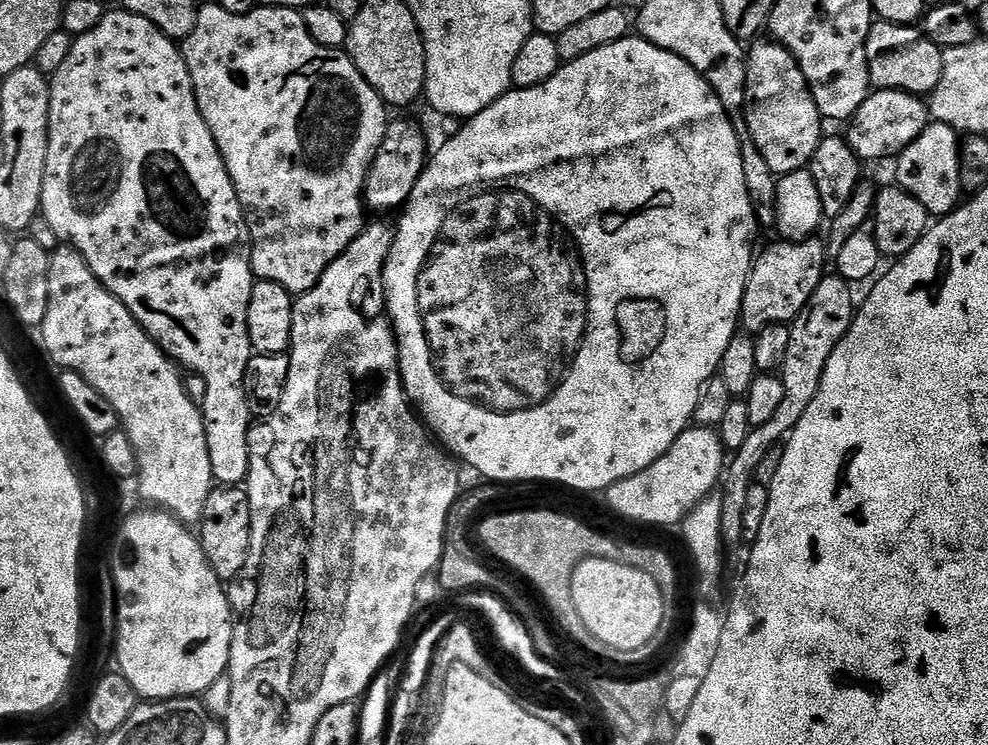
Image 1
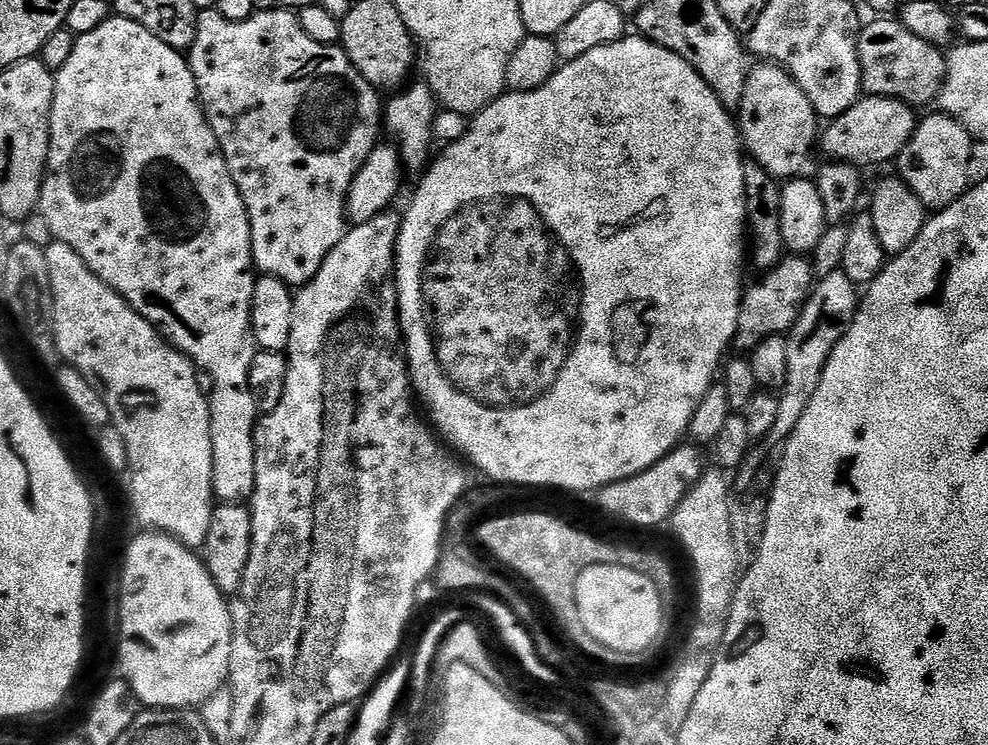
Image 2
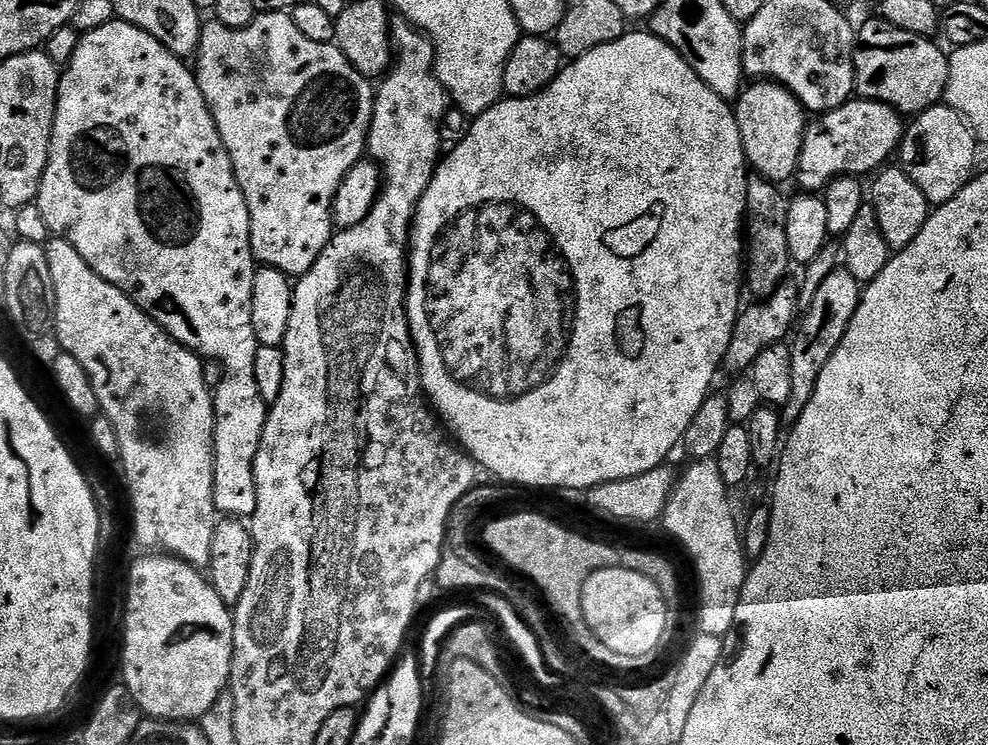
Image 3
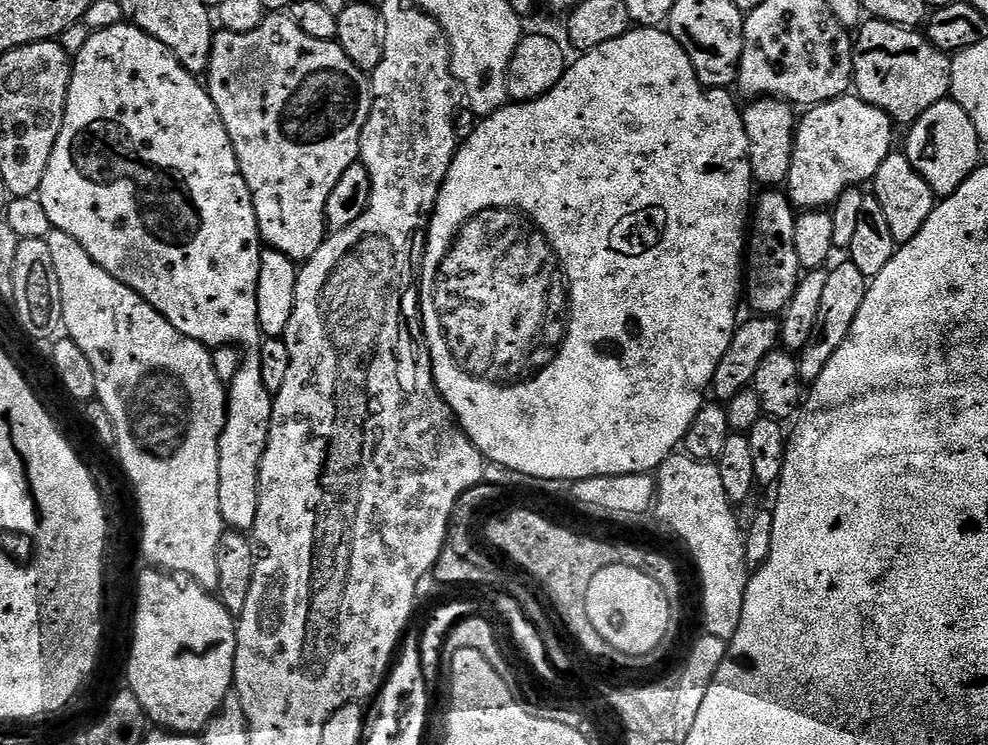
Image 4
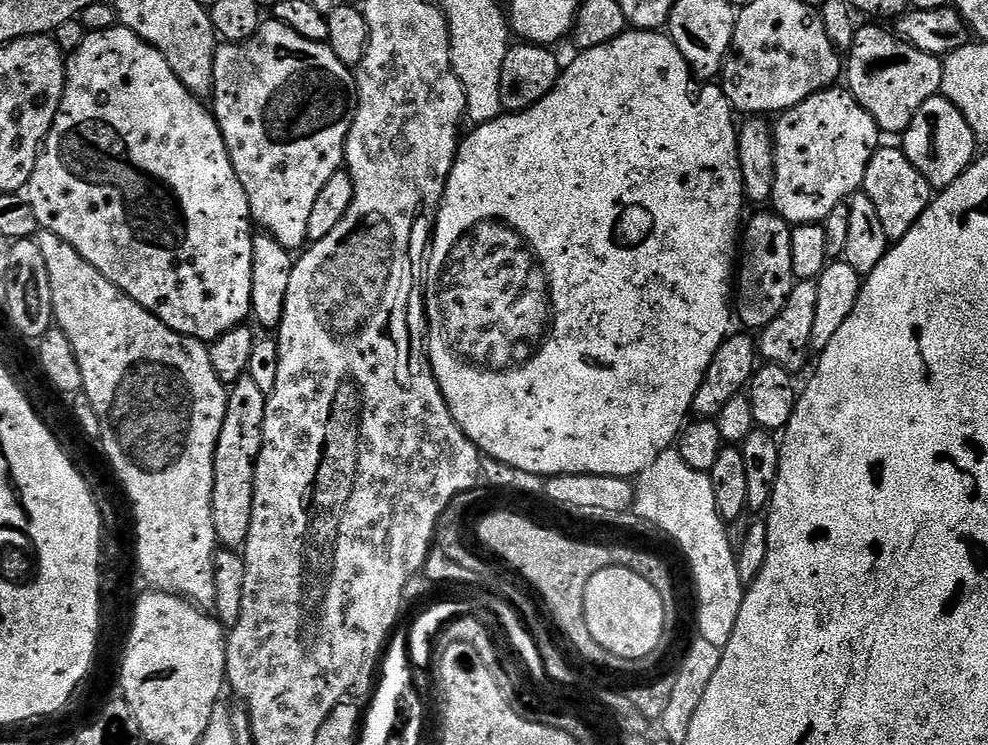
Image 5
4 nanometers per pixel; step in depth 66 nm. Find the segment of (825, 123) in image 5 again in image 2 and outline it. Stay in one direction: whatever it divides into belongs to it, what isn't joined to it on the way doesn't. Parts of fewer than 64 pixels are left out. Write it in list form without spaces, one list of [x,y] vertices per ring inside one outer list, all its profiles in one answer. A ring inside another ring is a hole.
[[[865,95],[856,101],[846,114],[835,117],[828,129],[823,129],[818,144],[829,161],[841,164],[884,164],[887,160],[895,161],[900,151],[910,142],[916,133],[918,116],[915,116],[913,105],[903,104],[900,100],[891,100],[885,96]]]

